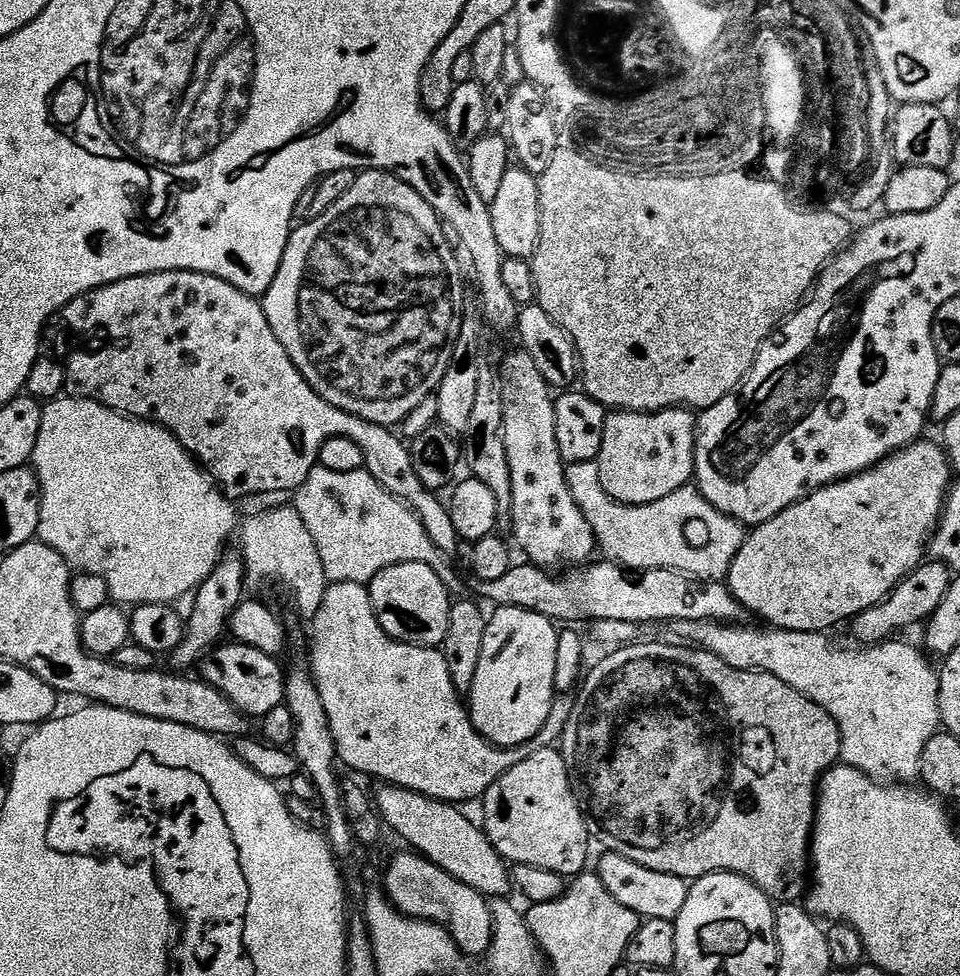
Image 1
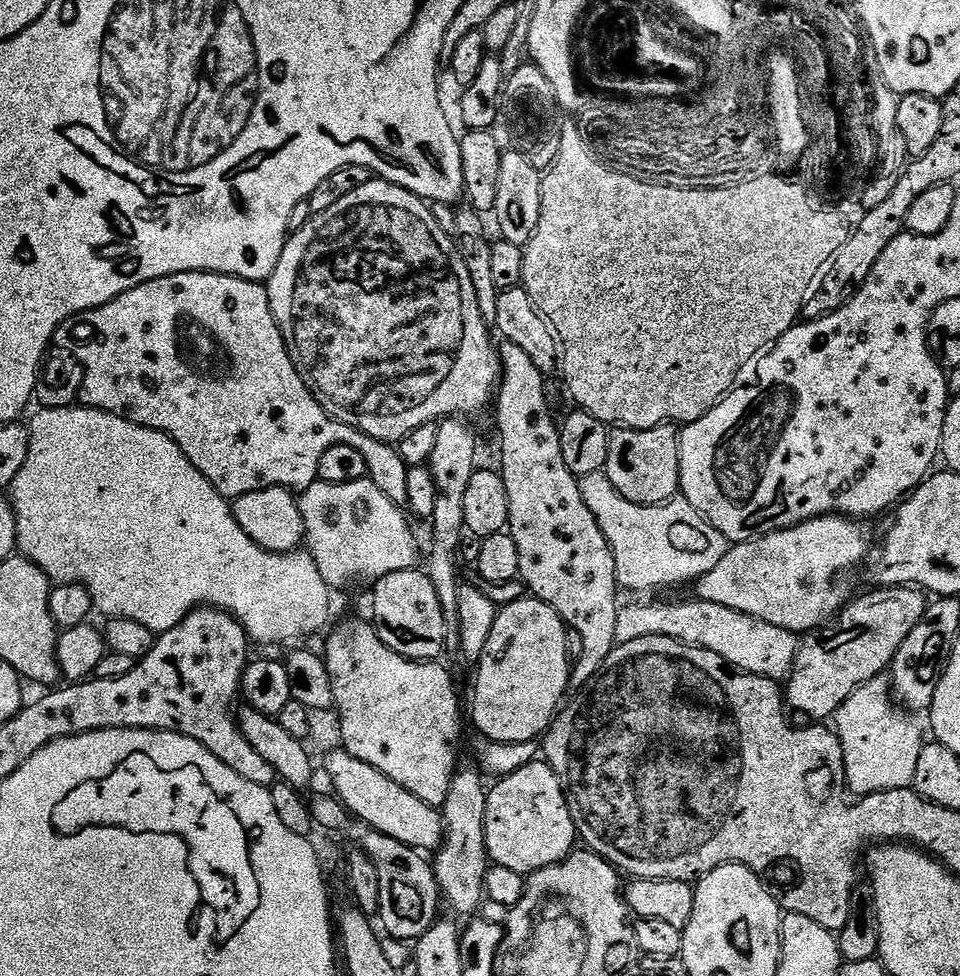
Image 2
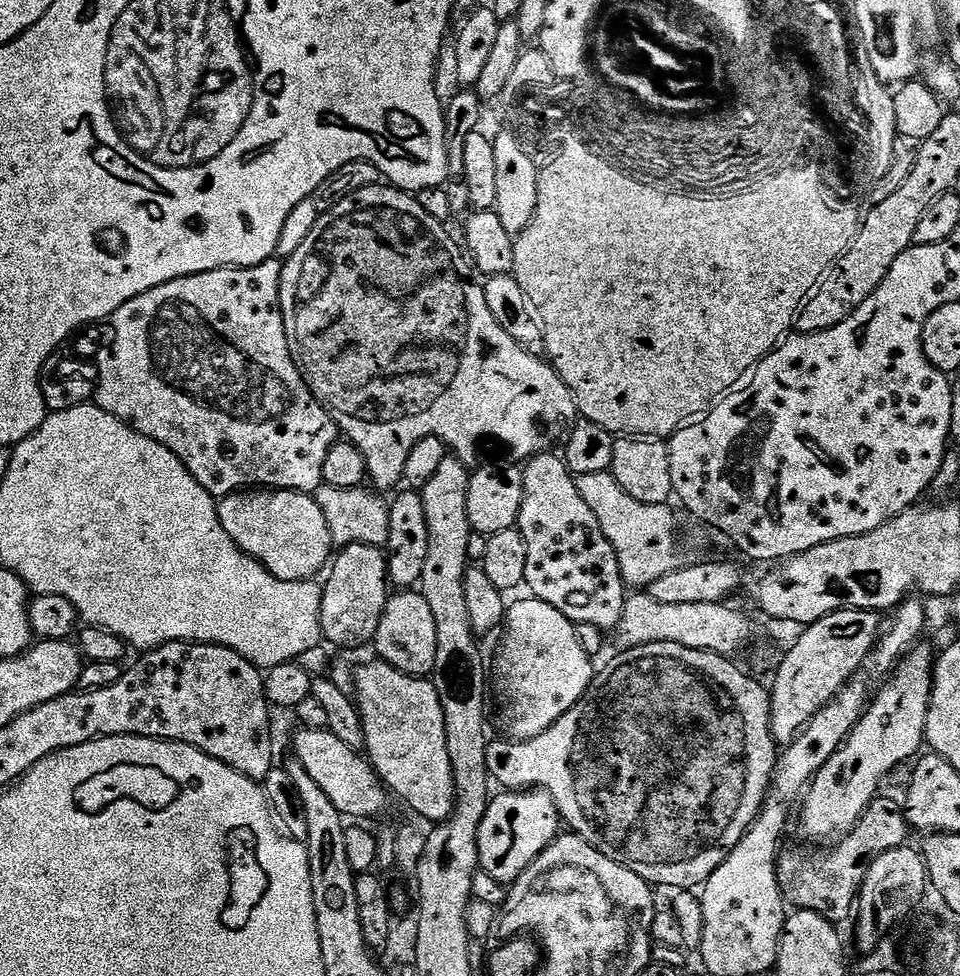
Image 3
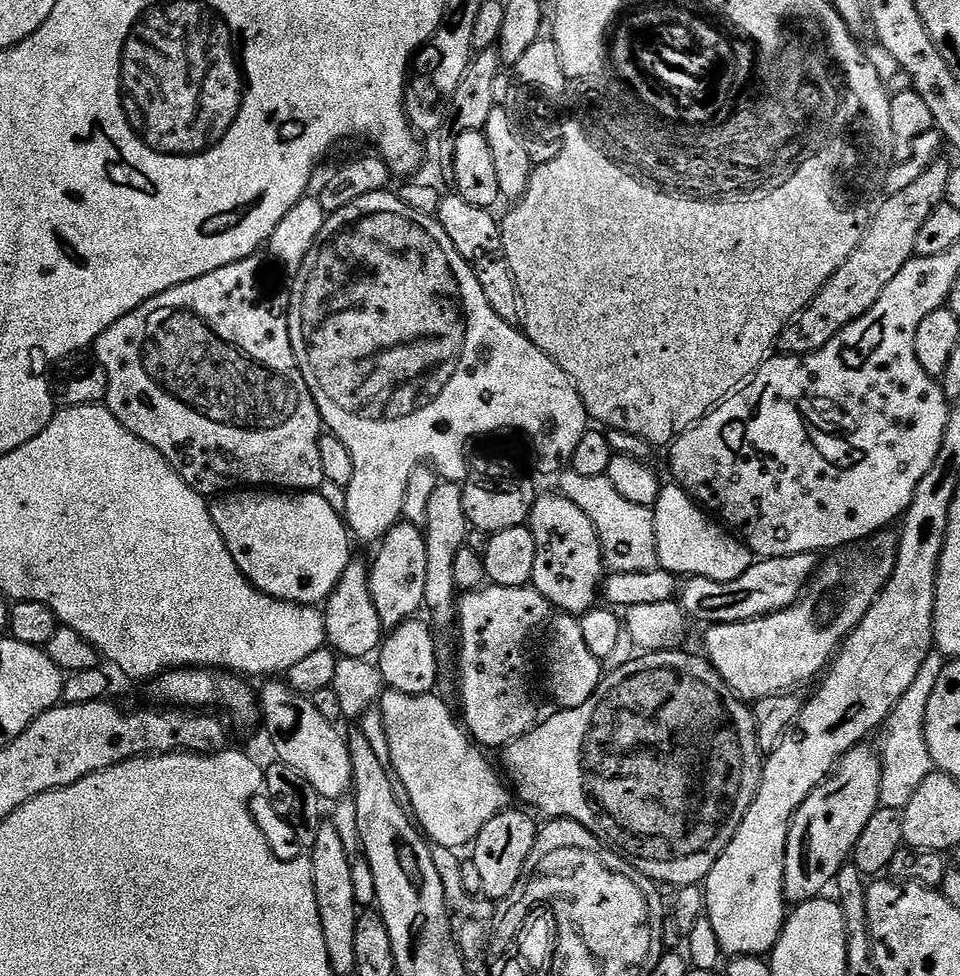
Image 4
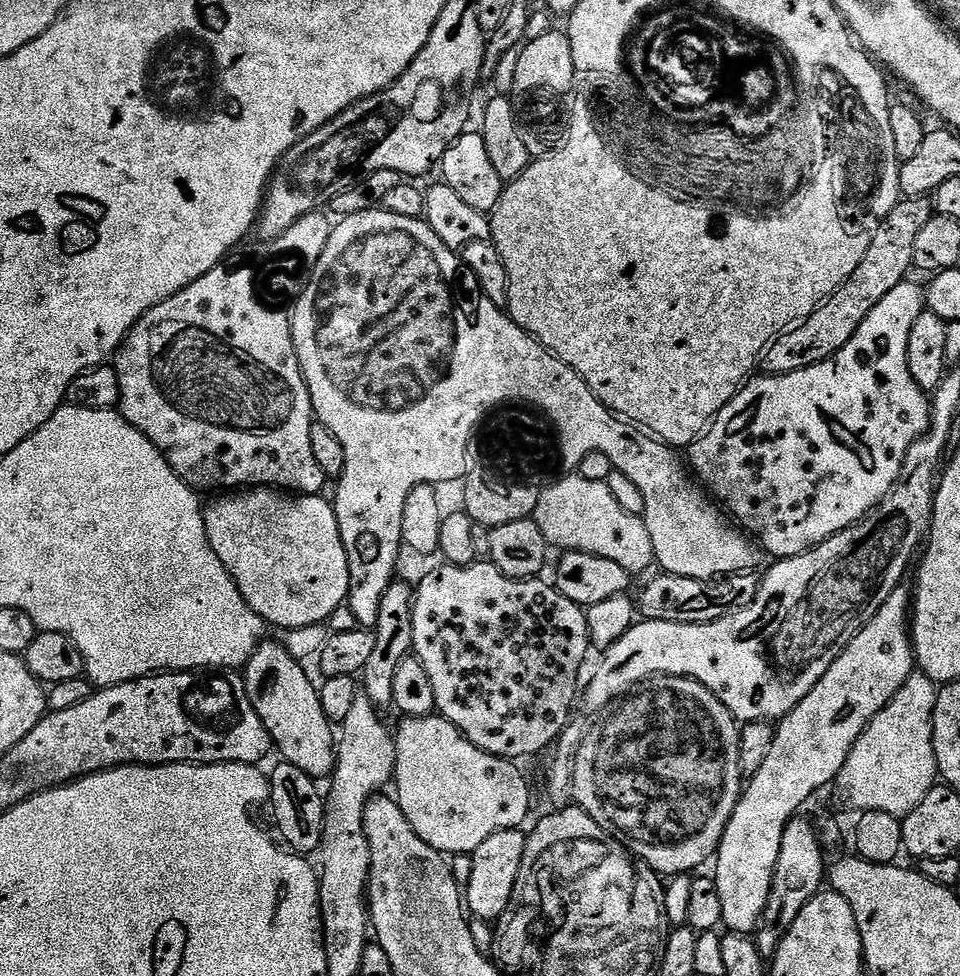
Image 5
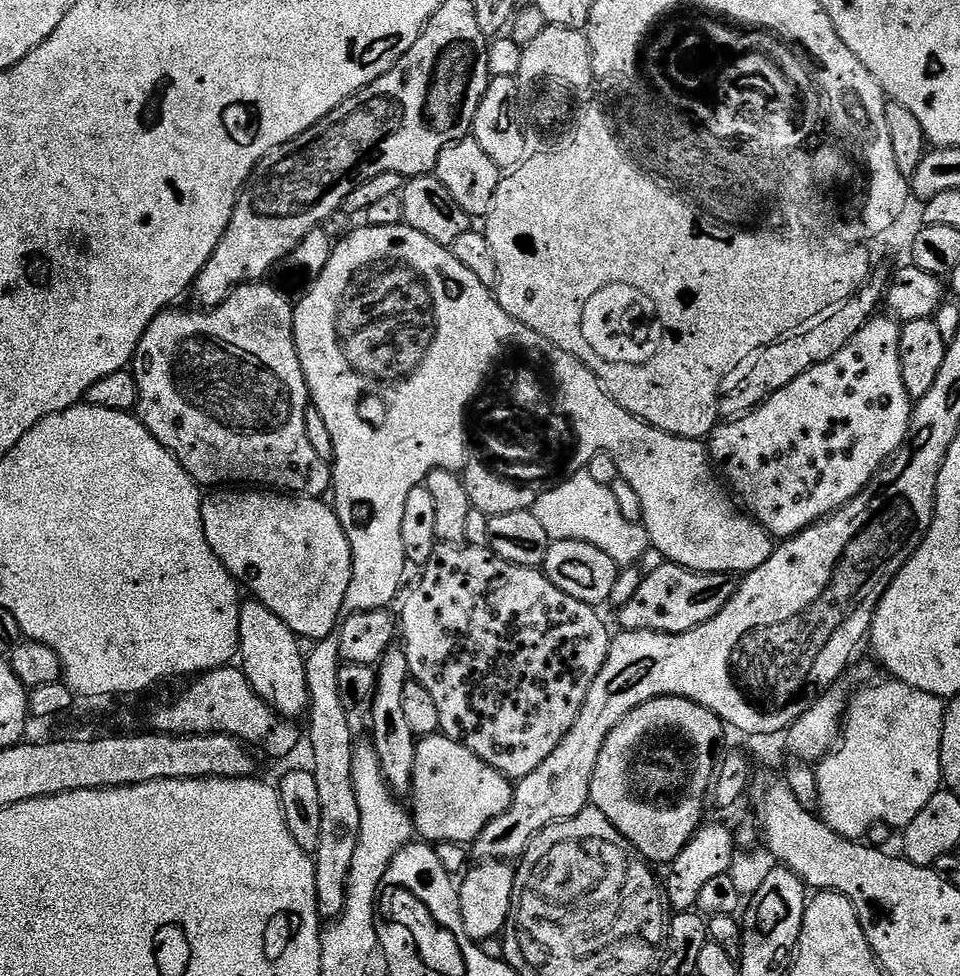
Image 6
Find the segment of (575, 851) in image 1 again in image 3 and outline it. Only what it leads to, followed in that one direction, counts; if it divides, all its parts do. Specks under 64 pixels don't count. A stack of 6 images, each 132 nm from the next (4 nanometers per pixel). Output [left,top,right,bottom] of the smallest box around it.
[478,790,562,886]

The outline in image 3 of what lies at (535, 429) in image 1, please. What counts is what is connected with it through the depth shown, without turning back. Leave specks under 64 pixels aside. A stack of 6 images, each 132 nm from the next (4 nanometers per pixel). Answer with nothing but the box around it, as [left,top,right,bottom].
[518,450,626,634]

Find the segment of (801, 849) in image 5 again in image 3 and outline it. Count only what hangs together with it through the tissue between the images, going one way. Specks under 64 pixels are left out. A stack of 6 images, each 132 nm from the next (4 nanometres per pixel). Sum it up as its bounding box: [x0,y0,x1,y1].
[800,642,934,846]

